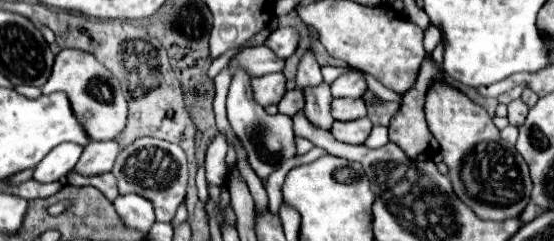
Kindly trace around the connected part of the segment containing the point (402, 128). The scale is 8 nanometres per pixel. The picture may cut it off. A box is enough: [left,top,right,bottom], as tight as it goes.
[389,59,439,161]

